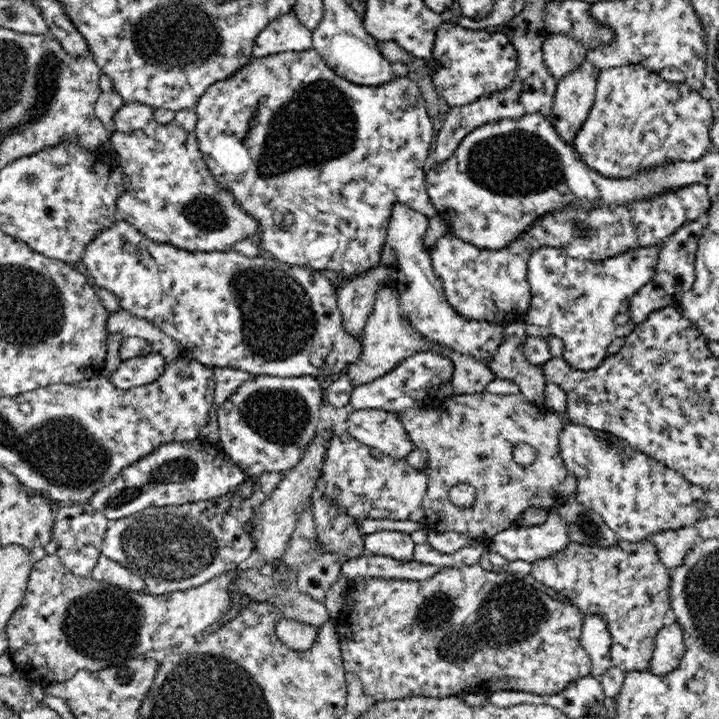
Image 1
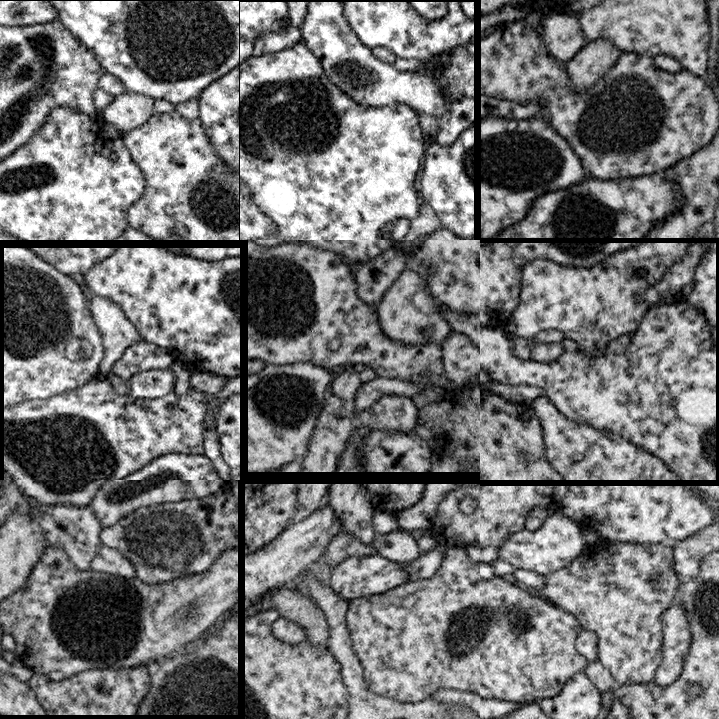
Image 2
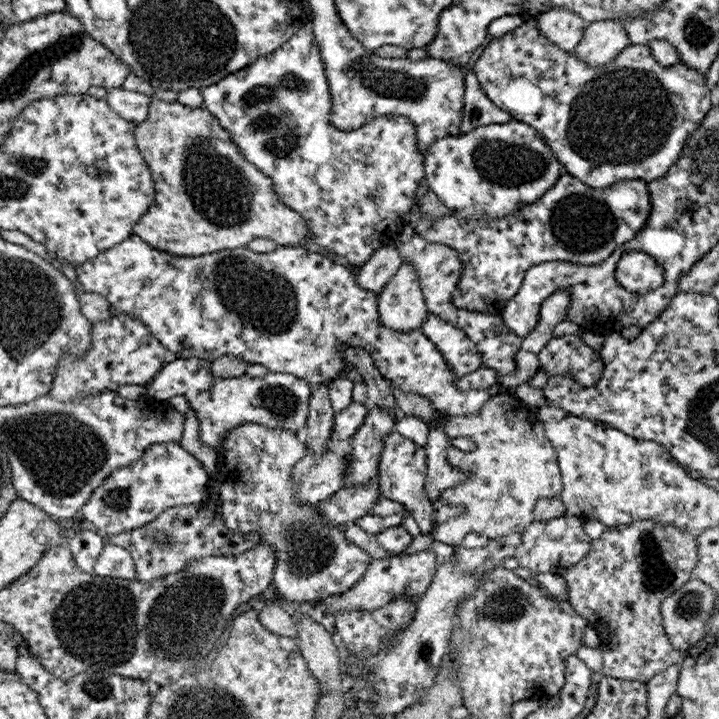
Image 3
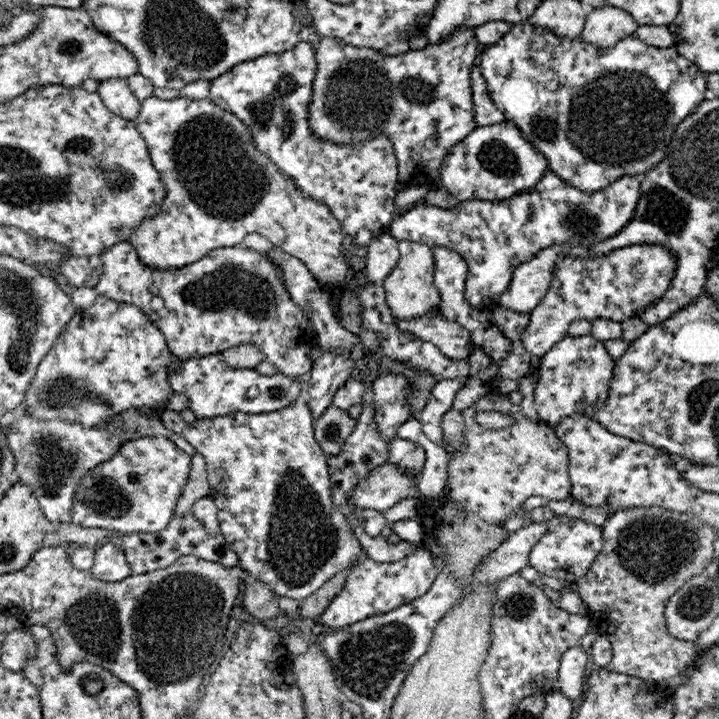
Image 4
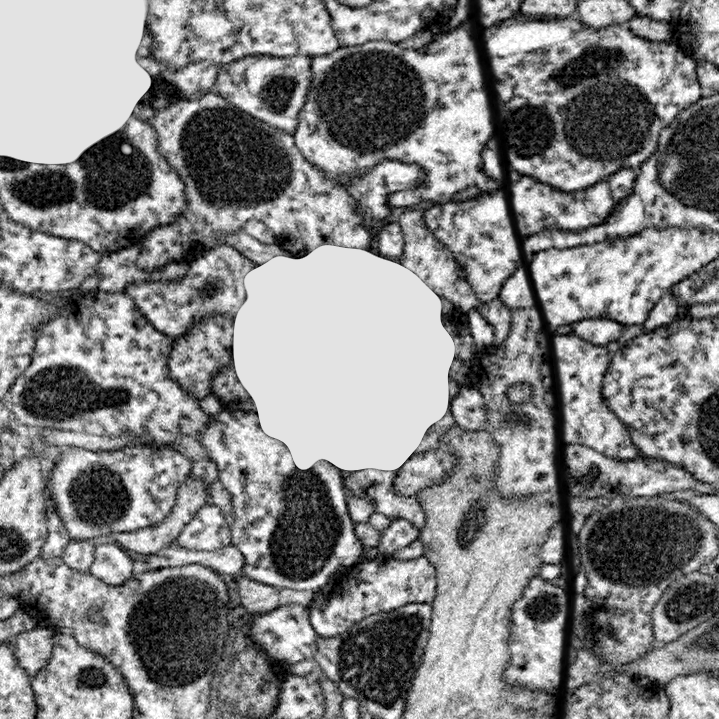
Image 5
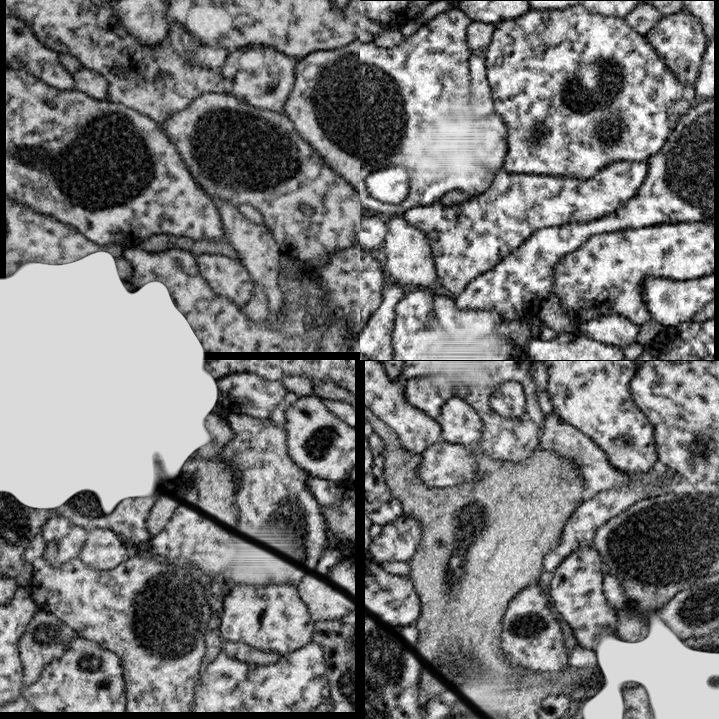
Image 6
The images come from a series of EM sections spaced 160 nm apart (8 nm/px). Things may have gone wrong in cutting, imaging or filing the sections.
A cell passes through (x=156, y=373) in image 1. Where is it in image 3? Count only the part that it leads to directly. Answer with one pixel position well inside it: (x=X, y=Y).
(x=282, y=401)

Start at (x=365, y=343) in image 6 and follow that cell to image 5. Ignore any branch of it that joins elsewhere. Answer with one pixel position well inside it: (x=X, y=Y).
(x=376, y=482)

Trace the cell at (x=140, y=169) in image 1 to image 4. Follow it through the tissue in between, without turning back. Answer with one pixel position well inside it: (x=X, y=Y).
(x=220, y=188)

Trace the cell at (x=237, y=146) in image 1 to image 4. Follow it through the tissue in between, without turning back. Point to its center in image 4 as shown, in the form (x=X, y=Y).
(x=359, y=181)

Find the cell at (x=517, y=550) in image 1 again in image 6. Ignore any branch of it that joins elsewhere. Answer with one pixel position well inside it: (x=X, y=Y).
(x=576, y=589)

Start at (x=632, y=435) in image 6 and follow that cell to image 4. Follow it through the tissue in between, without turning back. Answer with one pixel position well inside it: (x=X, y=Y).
(x=576, y=375)

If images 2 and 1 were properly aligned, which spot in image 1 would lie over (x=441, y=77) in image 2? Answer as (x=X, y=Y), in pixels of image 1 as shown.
(x=447, y=75)

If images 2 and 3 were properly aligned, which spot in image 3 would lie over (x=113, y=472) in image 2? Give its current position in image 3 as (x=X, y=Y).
(x=109, y=464)

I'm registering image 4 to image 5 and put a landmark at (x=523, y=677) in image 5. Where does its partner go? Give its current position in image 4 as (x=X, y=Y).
(x=511, y=678)

